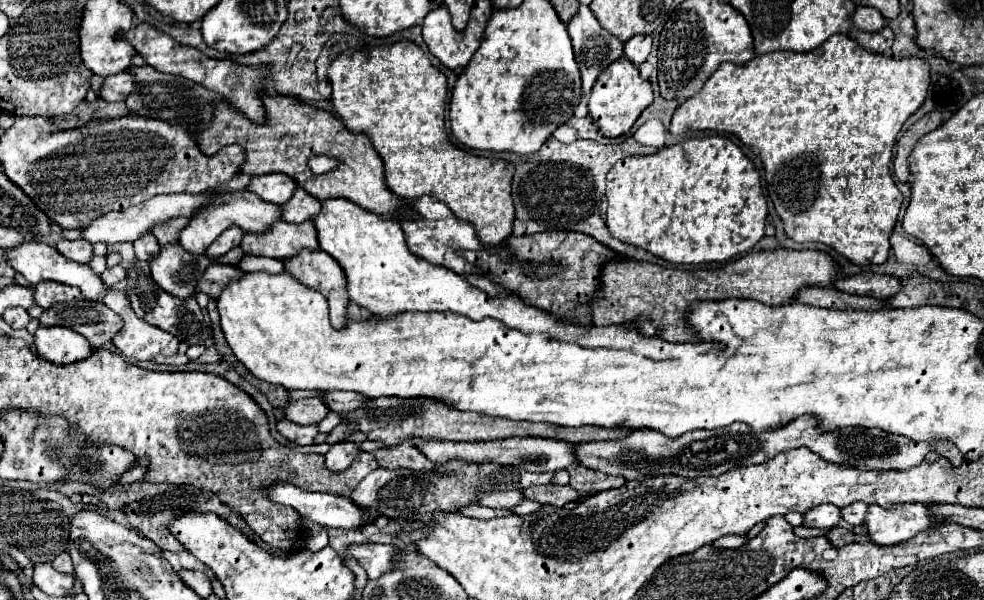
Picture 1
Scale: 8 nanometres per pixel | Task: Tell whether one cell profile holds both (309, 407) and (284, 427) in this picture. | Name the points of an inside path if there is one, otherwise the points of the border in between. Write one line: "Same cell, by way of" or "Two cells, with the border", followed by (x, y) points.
Two cells, with the border (286, 419), (291, 420), (296, 424), (318, 425)

